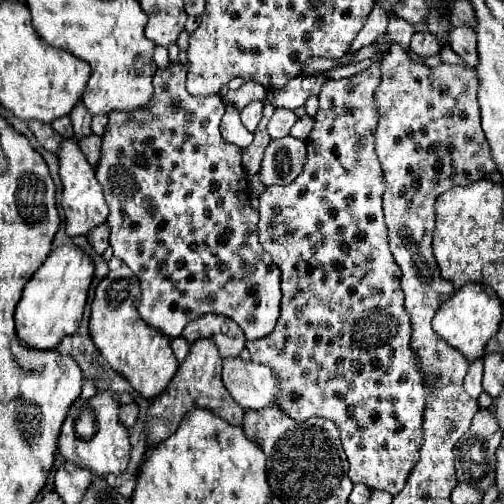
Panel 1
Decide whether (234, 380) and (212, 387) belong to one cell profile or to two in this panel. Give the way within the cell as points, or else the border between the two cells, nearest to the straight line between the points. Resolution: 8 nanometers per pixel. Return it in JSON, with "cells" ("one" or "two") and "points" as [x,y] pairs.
{"cells":"two","points":[[224,360],[222,364],[222,382],[225,384],[226,390],[231,394],[231,397],[238,403],[238,406],[244,409],[244,412]]}

